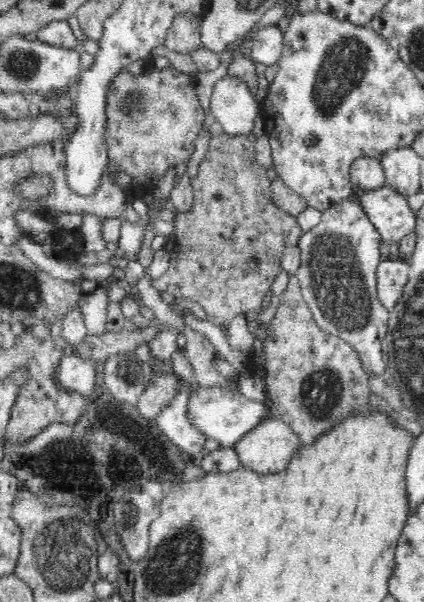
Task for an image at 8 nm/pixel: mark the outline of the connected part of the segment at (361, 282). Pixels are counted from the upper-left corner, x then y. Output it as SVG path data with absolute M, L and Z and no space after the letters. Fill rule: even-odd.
M340 200L321 213L318 225L303 231L302 237L297 241L300 252L299 266L295 275L298 277L301 293L312 312L315 323L342 340L352 343L358 351L366 373L372 372L379 377L387 373L386 363L383 361L383 351L389 312L376 296L376 266L380 262L381 235L370 221L366 206L360 200Z

